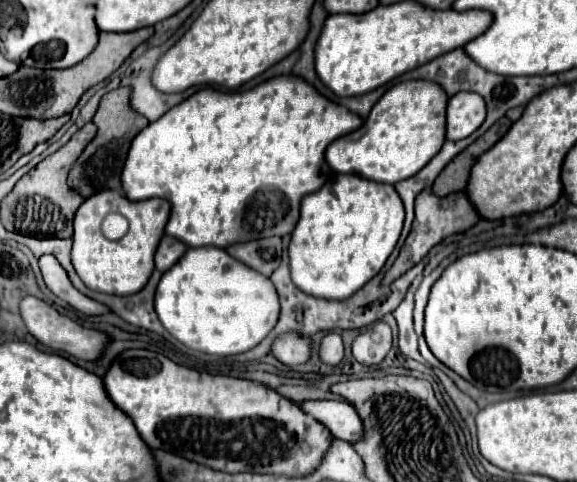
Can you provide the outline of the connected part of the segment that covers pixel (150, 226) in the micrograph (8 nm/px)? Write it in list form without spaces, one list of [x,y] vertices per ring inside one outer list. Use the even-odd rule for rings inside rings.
[[[101,191],[101,195],[91,195],[79,209],[73,221],[73,249],[71,263],[81,277],[81,281],[99,293],[109,295],[133,295],[141,291],[153,273],[153,255],[157,243],[163,237],[163,229],[169,219],[169,203],[165,199],[129,201],[119,191]],[[117,211],[129,219],[129,233],[119,241],[109,241],[101,233],[101,221],[107,213]]]

